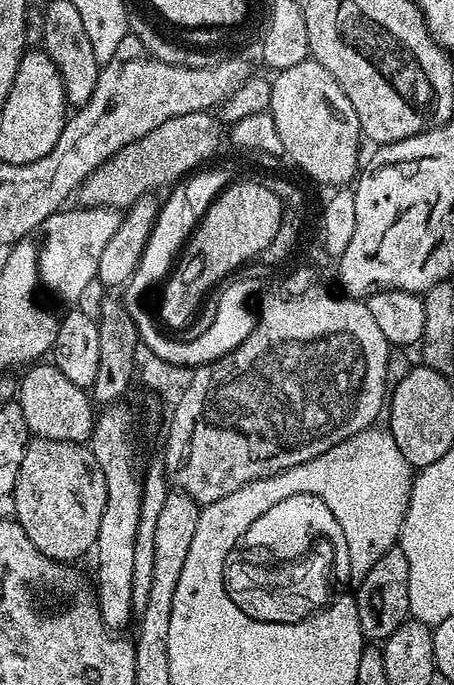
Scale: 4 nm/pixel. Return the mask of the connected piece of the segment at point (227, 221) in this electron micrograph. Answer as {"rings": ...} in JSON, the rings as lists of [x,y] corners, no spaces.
{"rings":[[[237,179],[222,189],[196,224],[174,267],[163,281],[164,293],[160,296],[158,311],[163,327],[186,327],[188,319],[199,310],[204,295],[219,280],[227,281],[235,268],[242,267],[247,260],[255,261],[260,252],[266,250],[270,242],[274,242],[274,234],[278,234],[278,226],[284,221],[285,211],[286,207],[278,195],[268,190],[260,180]]]}

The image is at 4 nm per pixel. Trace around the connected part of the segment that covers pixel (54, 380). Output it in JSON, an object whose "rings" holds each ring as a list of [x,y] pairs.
{"rings":[[[52,362],[33,363],[24,374],[24,380],[22,376],[18,384],[18,403],[22,406],[22,414],[26,418],[29,433],[33,437],[41,436],[58,442],[83,444],[91,441],[92,425],[94,423],[94,411],[92,412],[92,408],[94,409],[94,404],[89,393],[83,388],[74,386],[74,382],[70,382],[70,378],[66,378],[66,374],[62,374],[62,370],[58,370],[55,363]]]}

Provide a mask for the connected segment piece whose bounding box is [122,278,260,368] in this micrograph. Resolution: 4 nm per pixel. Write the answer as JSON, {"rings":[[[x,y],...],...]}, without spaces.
{"rings":[[[248,278],[240,280],[233,279],[227,283],[226,287],[216,306],[216,312],[212,318],[212,322],[194,339],[184,342],[171,340],[168,334],[161,332],[152,332],[152,325],[148,324],[148,317],[152,312],[144,316],[144,311],[150,308],[149,301],[142,293],[140,288],[132,288],[129,292],[126,288],[122,292],[122,302],[126,306],[126,310],[130,314],[130,318],[134,318],[134,326],[140,335],[140,343],[147,351],[152,352],[160,360],[173,364],[181,368],[197,368],[211,361],[216,361],[220,357],[224,357],[230,350],[238,346],[250,334],[250,330],[256,325],[257,311],[256,301],[259,297],[259,284]]]}

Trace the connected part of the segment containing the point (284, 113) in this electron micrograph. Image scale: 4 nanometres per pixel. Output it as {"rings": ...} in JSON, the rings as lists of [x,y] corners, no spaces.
{"rings":[[[309,58],[290,69],[277,71],[270,81],[272,89],[267,111],[272,113],[274,126],[278,126],[284,156],[320,184],[351,185],[362,164],[362,133],[358,114],[354,114],[354,106],[350,106],[350,98],[346,98],[334,74],[317,60]]]}

